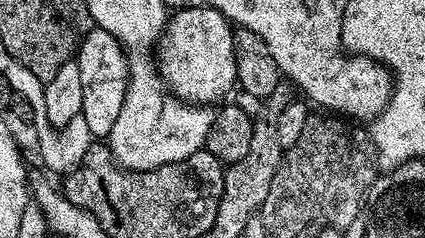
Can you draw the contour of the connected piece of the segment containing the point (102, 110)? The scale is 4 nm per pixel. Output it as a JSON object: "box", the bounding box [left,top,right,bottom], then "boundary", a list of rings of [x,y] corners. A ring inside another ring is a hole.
{"box":[76,27,130,140],"boundary":[[[94,27],[84,37],[78,47],[76,62],[80,69],[80,81],[84,85],[84,105],[82,116],[88,121],[88,129],[95,140],[105,140],[112,133],[112,125],[116,125],[116,116],[120,114],[120,105],[124,105],[126,81],[130,77],[130,68],[126,52],[122,44],[112,33]]]}

